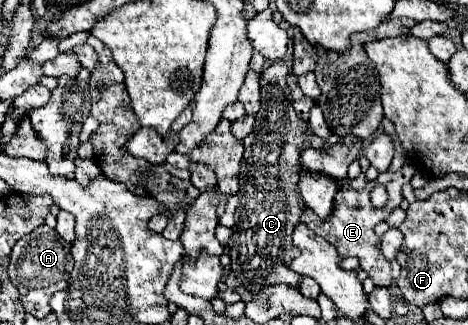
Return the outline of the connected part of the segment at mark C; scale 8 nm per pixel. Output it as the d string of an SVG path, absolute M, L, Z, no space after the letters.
M270 61L260 75L262 105L256 113L254 129L244 139L244 157L240 167L240 191L236 207L236 223L232 227L230 245L230 269L248 291L262 291L268 285L286 283L298 287L302 275L292 271L286 263L298 257L298 249L292 243L292 233L304 213L302 195L298 191L298 159L306 147L308 121L300 119L294 111L290 87L286 85L288 67L284 61Z

